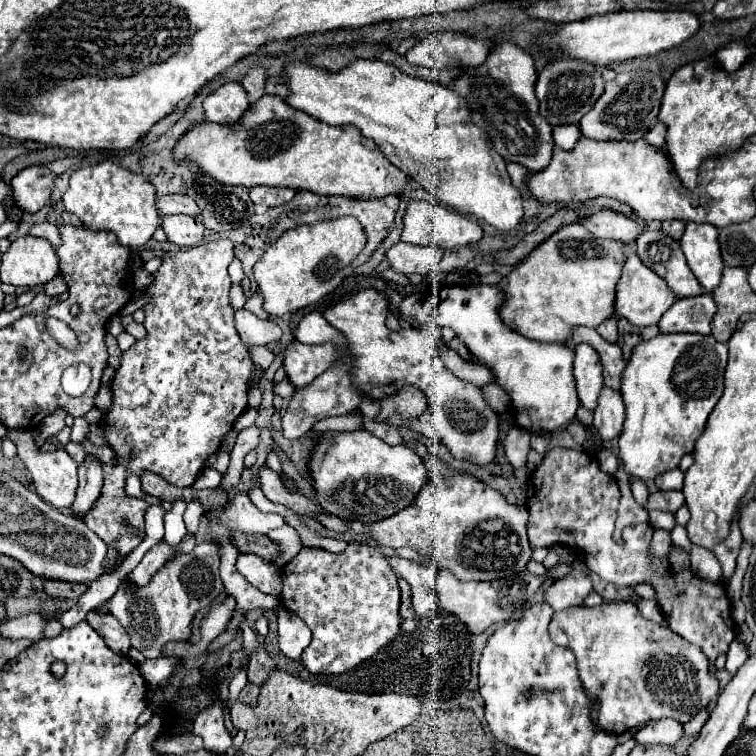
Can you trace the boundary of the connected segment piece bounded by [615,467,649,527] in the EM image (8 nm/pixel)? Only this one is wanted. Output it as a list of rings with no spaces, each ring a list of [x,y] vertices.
[[[623,467],[617,469],[615,479],[619,489],[621,489],[621,503],[619,503],[619,517],[617,517],[617,525],[633,525],[633,523],[643,523],[649,521],[649,513],[639,507],[631,495],[630,483],[627,482],[627,473]]]

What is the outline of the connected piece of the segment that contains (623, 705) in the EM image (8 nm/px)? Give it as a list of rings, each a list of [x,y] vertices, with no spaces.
[[[603,603],[599,607],[581,605],[565,609],[563,613],[553,615],[549,637],[553,643],[575,651],[579,677],[591,701],[591,709],[595,707],[597,725],[607,733],[621,735],[625,731],[635,731],[645,727],[645,723],[663,717],[687,723],[719,697],[719,681],[703,651],[667,629],[667,625],[645,619],[633,603]]]

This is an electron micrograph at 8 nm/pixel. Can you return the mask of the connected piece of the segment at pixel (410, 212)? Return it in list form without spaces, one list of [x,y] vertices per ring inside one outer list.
[[[411,199],[407,205],[407,211],[405,211],[405,217],[403,217],[401,239],[405,243],[413,243],[413,245],[431,245],[431,247],[439,247],[439,249],[453,249],[453,247],[477,243],[481,235],[483,235],[483,229],[471,217],[465,217],[441,203]]]

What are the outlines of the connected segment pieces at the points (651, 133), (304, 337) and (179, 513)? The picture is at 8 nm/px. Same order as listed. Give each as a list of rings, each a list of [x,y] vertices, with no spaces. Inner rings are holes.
[[[661,123],[653,125],[653,127],[647,131],[645,141],[647,141],[649,145],[653,145],[655,149],[661,149],[661,147],[665,145],[665,125],[661,125]]]
[[[313,311],[305,315],[295,331],[295,339],[301,343],[325,343],[325,341],[337,341],[341,349],[345,351],[345,339],[339,331],[331,329],[331,325],[323,319],[321,313]]]
[[[173,501],[173,509],[165,515],[165,537],[163,537],[163,541],[167,541],[167,545],[177,545],[187,533],[185,523],[183,523],[183,511],[185,511],[185,503]]]

